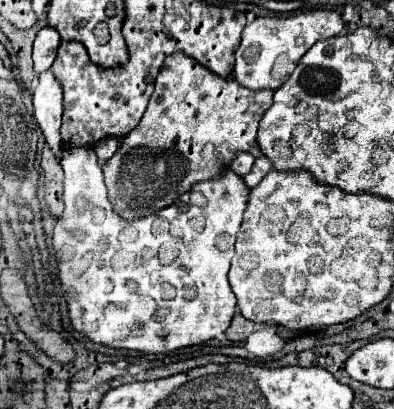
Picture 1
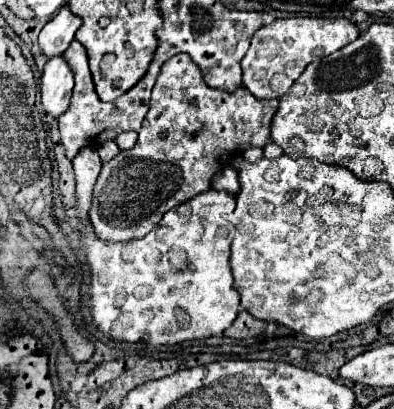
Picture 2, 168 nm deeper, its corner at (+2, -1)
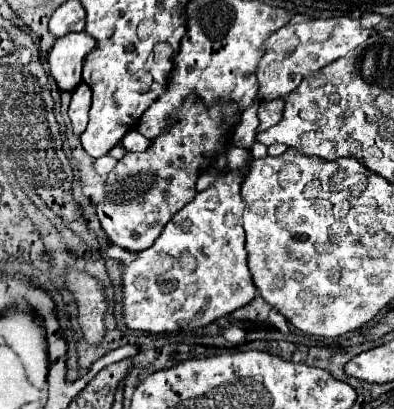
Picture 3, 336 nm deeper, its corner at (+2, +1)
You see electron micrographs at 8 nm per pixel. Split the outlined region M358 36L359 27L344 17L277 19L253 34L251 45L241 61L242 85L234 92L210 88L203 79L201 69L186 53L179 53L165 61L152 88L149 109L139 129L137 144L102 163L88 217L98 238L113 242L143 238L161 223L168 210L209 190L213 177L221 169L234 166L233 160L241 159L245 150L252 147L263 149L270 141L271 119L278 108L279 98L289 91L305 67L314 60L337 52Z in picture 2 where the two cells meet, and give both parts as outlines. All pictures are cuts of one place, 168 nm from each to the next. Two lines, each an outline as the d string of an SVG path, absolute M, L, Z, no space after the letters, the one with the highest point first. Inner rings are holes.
M344 17L277 19L253 34L251 45L241 61L242 85L257 99L279 99L289 91L311 62L337 52L358 36L359 27Z
M186 53L169 58L161 66L152 88L149 109L139 129L137 144L102 163L88 217L98 238L113 242L141 239L161 223L168 210L209 190L213 177L221 169L234 166L233 160L241 159L245 150L252 147L263 149L268 144L271 119L278 105L279 99L257 99L243 85L234 92L210 88L201 69Z

